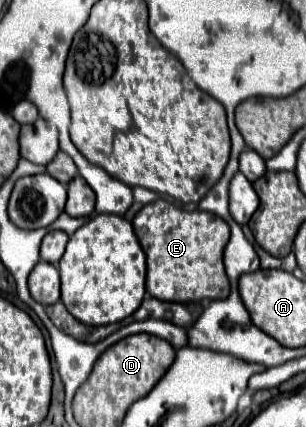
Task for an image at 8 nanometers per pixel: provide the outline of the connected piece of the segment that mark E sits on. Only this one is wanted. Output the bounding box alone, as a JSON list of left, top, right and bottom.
[133,199,229,303]

